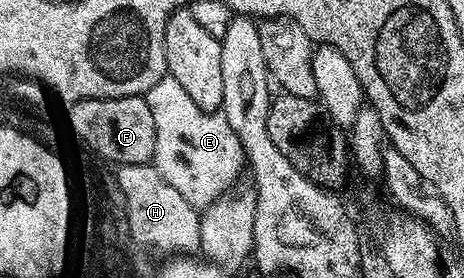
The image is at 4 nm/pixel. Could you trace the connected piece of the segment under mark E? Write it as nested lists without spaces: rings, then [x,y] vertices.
[[[170,76],[160,78],[148,89],[146,97],[150,104],[150,112],[154,115],[154,132],[156,133],[152,162],[156,171],[166,180],[166,184],[178,188],[178,192],[186,196],[191,206],[197,208],[208,207],[216,199],[225,197],[227,190],[224,189],[235,180],[240,164],[242,166],[246,159],[234,128],[230,128],[223,113],[203,110],[198,104],[194,104],[194,100],[186,96],[186,90],[178,84],[178,80]]]

